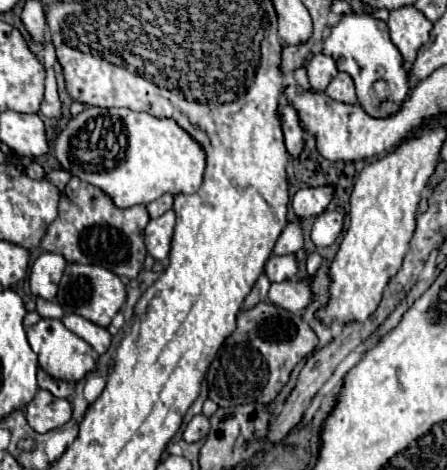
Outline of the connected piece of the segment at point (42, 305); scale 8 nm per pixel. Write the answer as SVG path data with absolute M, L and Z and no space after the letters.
M36 297L36 311L40 317L52 317L52 319L62 319L64 311L56 301L46 301L42 297Z

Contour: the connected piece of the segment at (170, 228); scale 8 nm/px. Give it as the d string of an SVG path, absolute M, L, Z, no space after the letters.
M166 211L162 217L152 219L144 231L144 243L148 253L154 259L164 261L168 257L170 251L170 241L172 241L172 233L174 233L174 223L176 223L176 215L174 211Z

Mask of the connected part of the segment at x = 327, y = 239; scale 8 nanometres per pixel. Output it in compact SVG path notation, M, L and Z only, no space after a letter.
M324 211L316 217L312 225L312 241L316 247L332 245L342 231L342 213L338 211Z

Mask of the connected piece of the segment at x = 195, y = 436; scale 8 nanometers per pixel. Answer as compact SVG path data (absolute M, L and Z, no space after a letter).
M196 415L184 429L184 441L188 443L194 443L194 441L200 441L208 435L210 431L210 421L206 415Z

